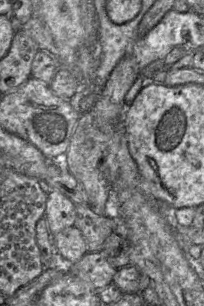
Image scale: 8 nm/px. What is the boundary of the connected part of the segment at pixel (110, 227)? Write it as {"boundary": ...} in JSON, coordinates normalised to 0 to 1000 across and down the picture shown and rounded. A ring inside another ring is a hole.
{"boundary":[[[436,667],[373,670],[363,739],[402,761],[431,824],[490,824],[525,775],[564,758],[569,722],[471,696]]]}

